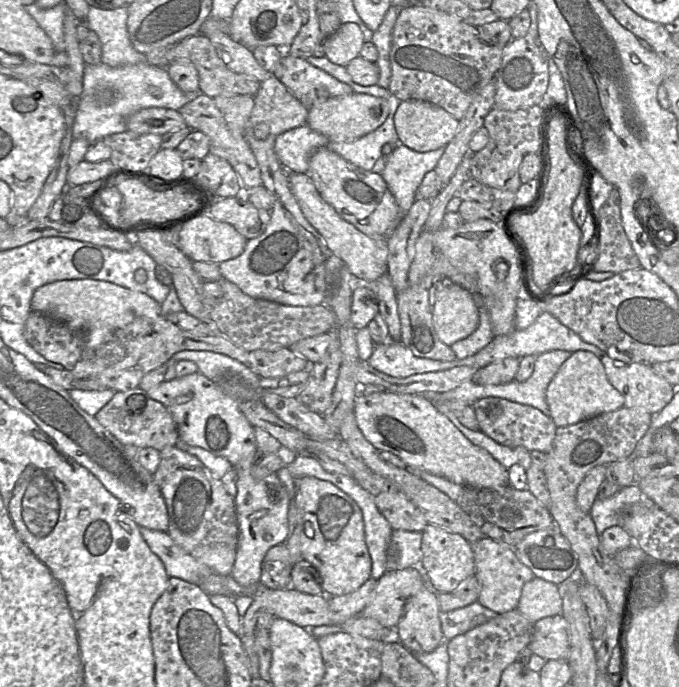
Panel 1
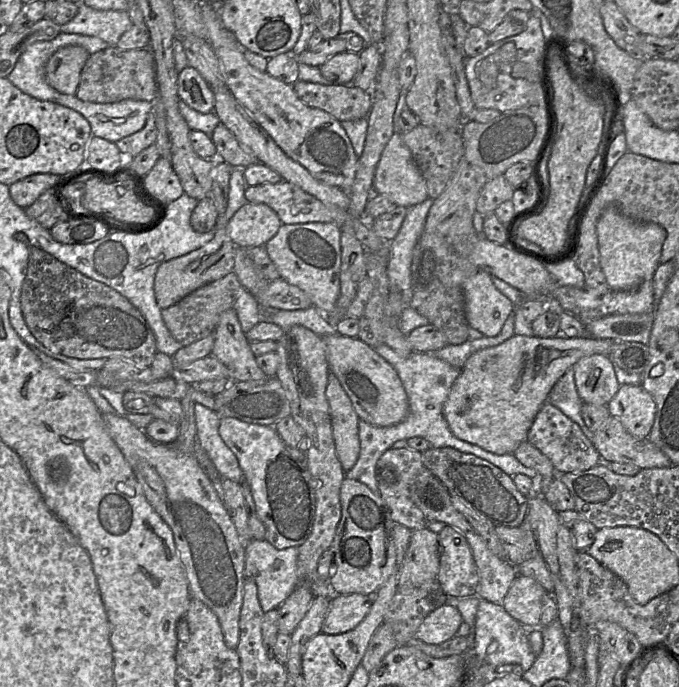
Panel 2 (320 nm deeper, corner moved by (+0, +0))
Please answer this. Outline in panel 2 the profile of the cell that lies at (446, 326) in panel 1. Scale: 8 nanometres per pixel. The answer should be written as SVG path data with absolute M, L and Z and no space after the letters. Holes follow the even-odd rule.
M480 269L464 282L464 296L469 326L486 337L497 336L515 308L495 287L492 276Z

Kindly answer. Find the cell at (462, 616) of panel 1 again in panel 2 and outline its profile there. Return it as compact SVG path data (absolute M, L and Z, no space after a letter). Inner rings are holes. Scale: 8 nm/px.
M480 598L476 620L473 627L472 652L492 668L502 664L518 664L528 670L535 662L528 641L529 629L514 619L505 610L503 604L496 604Z

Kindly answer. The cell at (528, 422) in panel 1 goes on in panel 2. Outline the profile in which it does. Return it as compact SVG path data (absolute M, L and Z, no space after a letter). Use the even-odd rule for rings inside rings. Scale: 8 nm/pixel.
M549 402L538 412L527 439L549 458L558 474L588 470L600 463L599 452L580 426Z

